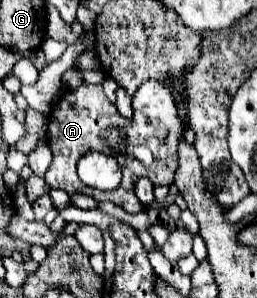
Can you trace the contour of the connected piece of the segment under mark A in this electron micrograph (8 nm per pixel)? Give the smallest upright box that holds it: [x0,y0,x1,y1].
[44,80,182,214]

